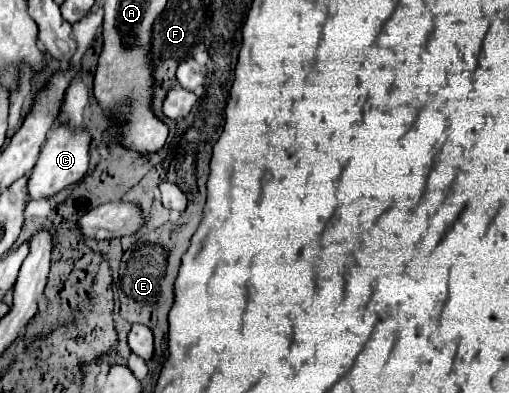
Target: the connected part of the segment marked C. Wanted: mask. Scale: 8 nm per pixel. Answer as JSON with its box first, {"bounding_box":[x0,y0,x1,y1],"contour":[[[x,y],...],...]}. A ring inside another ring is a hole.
{"bounding_box":[27,126,91,202],"contour":[[[57,126],[49,132],[47,142],[39,154],[37,164],[33,166],[29,180],[27,180],[27,202],[35,202],[39,198],[51,198],[53,194],[59,194],[69,184],[79,182],[89,166],[89,142],[91,136],[87,132],[73,134],[67,126]]]}

